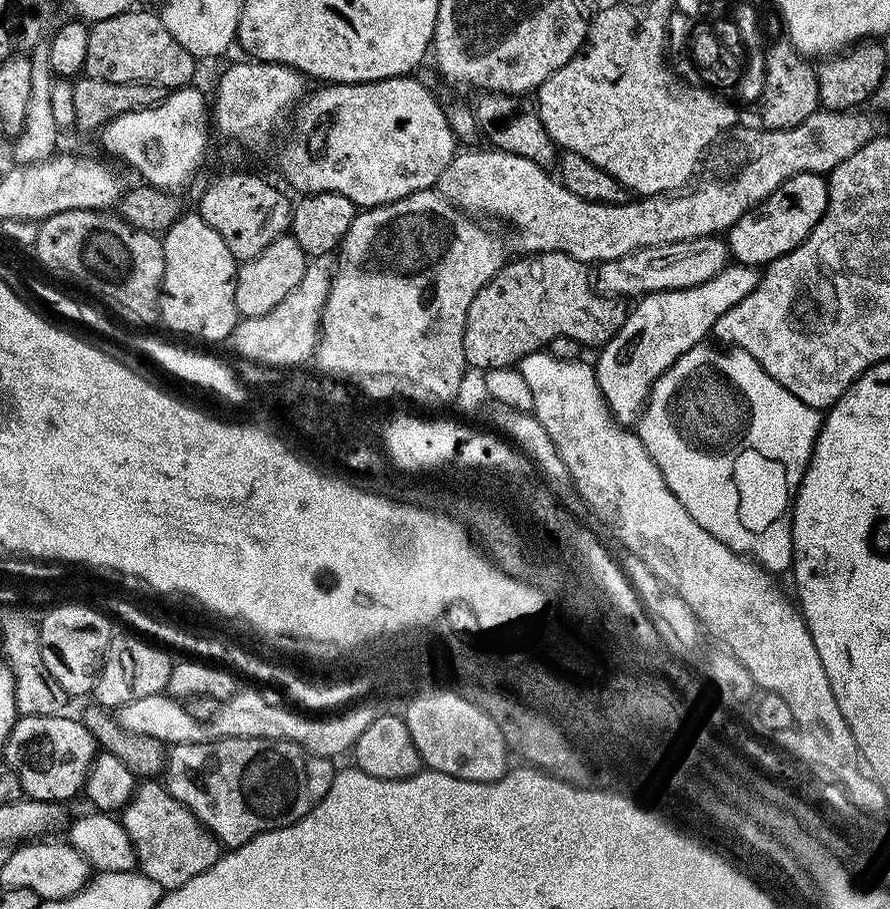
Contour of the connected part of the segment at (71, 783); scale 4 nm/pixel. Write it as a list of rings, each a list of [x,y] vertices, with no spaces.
[[[68,714],[58,716],[20,716],[10,730],[8,741],[2,746],[3,763],[15,770],[25,797],[34,800],[65,802],[71,796],[80,796],[89,768],[98,755],[98,745],[90,730],[80,718],[71,720]]]

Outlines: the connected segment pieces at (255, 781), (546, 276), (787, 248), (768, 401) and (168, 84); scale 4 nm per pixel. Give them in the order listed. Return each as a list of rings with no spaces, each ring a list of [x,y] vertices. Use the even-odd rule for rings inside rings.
[[[224,737],[219,740],[210,740],[206,742],[189,742],[186,744],[174,744],[167,749],[164,758],[164,768],[162,771],[162,783],[167,788],[169,794],[186,806],[196,816],[197,821],[204,829],[214,835],[218,841],[223,844],[225,849],[241,848],[246,842],[250,842],[258,834],[263,832],[273,832],[276,828],[285,828],[294,821],[302,819],[306,814],[310,814],[313,806],[323,798],[332,785],[334,775],[333,761],[326,756],[315,756],[312,752],[306,751],[302,746],[298,746],[289,740],[275,740],[274,738],[242,738],[242,737]]]
[[[540,252],[517,255],[509,259],[500,273],[490,278],[490,282],[484,284],[482,290],[474,294],[474,302],[470,302],[462,340],[465,363],[471,369],[480,368],[479,371],[482,372],[491,368],[509,367],[515,365],[521,357],[548,346],[552,339],[559,336],[574,338],[582,346],[603,346],[624,324],[624,304],[623,299],[598,292],[589,265],[575,260],[570,254]]]
[[[799,172],[794,174],[786,182],[782,182],[782,186],[778,186],[778,190],[774,190],[774,194],[770,194],[761,204],[756,204],[749,212],[742,214],[742,218],[738,218],[738,222],[734,222],[734,226],[728,229],[726,239],[731,259],[738,264],[753,266],[771,264],[773,260],[785,256],[787,252],[794,251],[812,233],[814,226],[818,226],[827,205],[828,182],[821,173]]]
[[[701,342],[695,348],[686,350],[686,354],[678,357],[654,382],[652,393],[648,396],[648,403],[644,405],[644,411],[640,413],[638,421],[640,441],[646,446],[650,458],[654,458],[658,470],[662,470],[662,478],[666,478],[668,489],[675,494],[678,502],[682,502],[682,506],[686,506],[690,518],[694,518],[694,522],[698,522],[698,526],[702,526],[702,530],[706,530],[714,538],[718,538],[718,542],[722,542],[730,550],[755,560],[769,574],[775,573],[776,560],[780,560],[784,570],[791,569],[792,505],[804,472],[812,460],[812,451],[822,423],[821,413],[817,409],[806,406],[806,402],[794,398],[794,394],[790,394],[790,390],[786,390],[778,382],[774,382],[774,378],[770,378],[770,374],[766,374],[766,370],[762,370],[758,361],[750,358],[750,354],[746,354],[741,348],[729,347],[727,350],[721,350],[719,347],[716,347],[717,349],[707,348],[706,345],[707,343]]]
[[[131,10],[118,13],[112,18],[103,18],[93,23],[88,30],[86,40],[86,62],[83,71],[94,78],[102,78],[102,82],[118,82],[119,84],[156,84],[165,90],[183,88],[191,85],[196,76],[197,57],[182,46],[182,42],[174,39],[174,34],[162,26],[159,15],[153,12]]]

